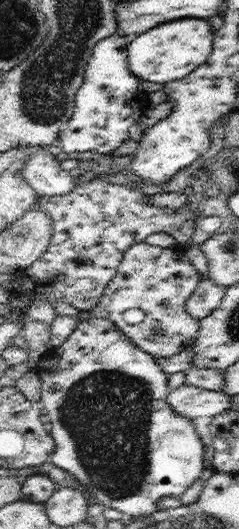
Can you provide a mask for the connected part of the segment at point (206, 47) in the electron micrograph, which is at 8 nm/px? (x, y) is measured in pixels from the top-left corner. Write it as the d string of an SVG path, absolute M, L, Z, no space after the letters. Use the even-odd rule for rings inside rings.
M187 17L170 20L156 31L148 31L131 40L132 71L146 81L167 84L194 74L208 63L215 50L214 24L209 18Z

